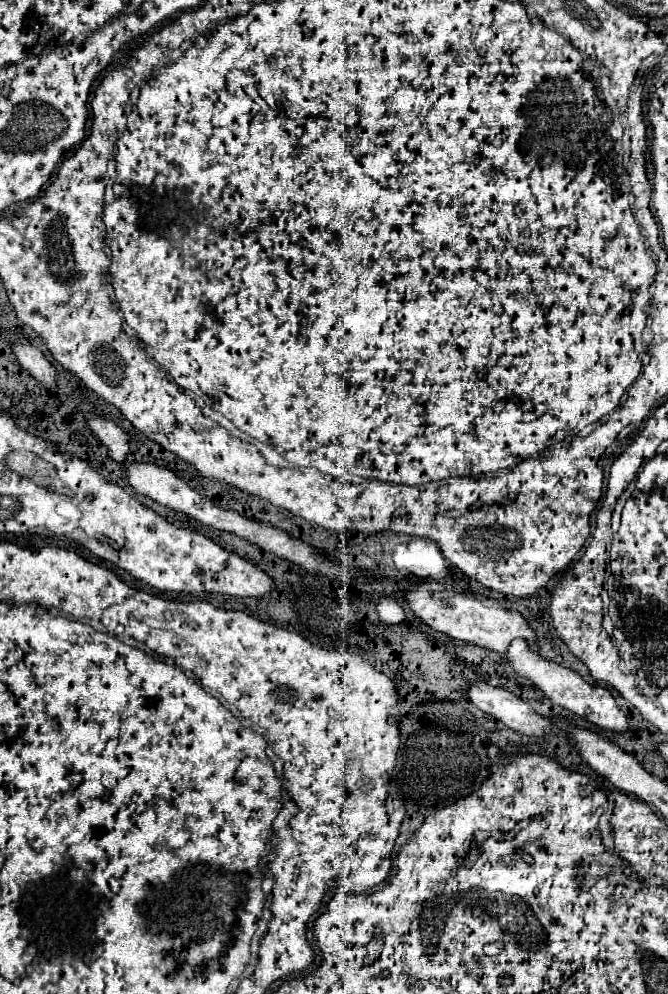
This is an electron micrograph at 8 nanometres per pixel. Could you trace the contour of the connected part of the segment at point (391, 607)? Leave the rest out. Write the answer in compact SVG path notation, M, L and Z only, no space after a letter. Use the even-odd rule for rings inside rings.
M390 597L386 599L380 599L376 603L376 609L378 609L378 615L380 615L380 621L386 623L386 625L392 625L392 623L402 623L404 621L404 609Z

